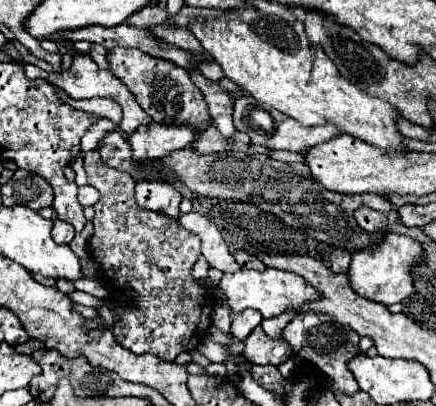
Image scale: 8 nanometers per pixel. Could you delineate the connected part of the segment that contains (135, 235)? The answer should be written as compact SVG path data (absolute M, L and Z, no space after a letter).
M97 150L85 154L85 170L89 184L101 192L101 200L93 206L95 234L89 254L99 262L114 294L111 301L117 322L111 332L115 340L135 354L151 352L167 362L181 352L193 352L209 330L215 310L211 290L191 278L193 264L201 254L199 238L181 228L177 220L139 208L133 192L137 182L127 172L107 166Z

